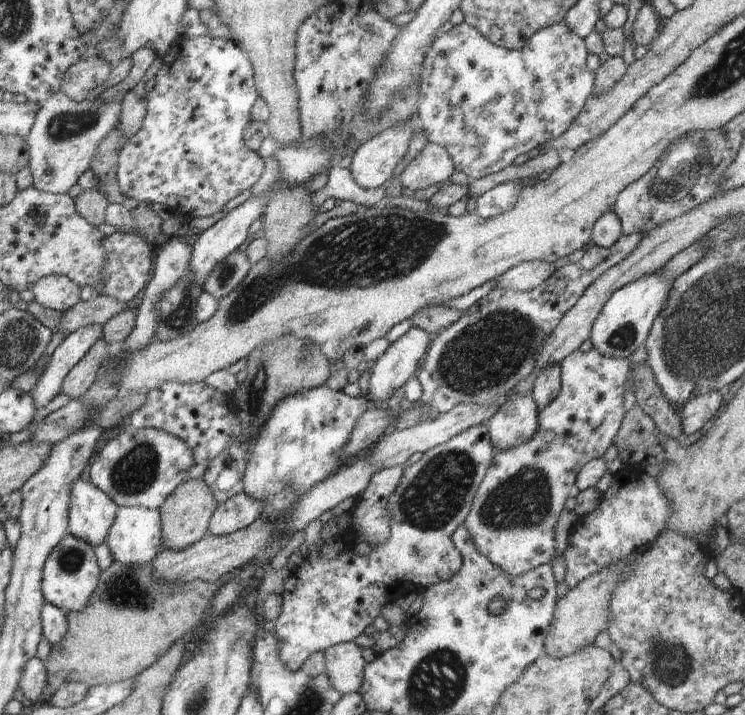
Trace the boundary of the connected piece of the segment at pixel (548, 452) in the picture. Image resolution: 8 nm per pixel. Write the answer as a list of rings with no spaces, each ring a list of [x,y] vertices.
[[[592,348],[588,352],[572,352],[560,363],[560,395],[538,412],[538,430],[534,432],[534,436],[514,448],[493,450],[492,464],[488,466],[478,486],[463,525],[470,532],[476,550],[508,576],[518,578],[547,564],[556,554],[556,521],[564,512],[566,501],[574,493],[578,472],[586,462],[604,456],[620,429],[624,414],[624,386],[629,378],[631,364],[628,357],[618,359],[602,356],[598,348]]]

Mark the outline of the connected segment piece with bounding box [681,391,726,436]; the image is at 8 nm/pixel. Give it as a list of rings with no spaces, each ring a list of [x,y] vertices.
[[[723,391],[708,392],[688,400],[682,407],[683,435],[692,435],[706,424],[717,412],[726,399]]]

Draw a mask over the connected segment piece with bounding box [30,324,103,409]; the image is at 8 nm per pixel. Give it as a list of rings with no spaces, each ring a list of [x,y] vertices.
[[[90,324],[78,328],[62,341],[52,354],[44,372],[38,377],[36,386],[30,392],[36,409],[48,406],[56,396],[60,395],[60,388],[66,374],[88,354],[88,350],[98,342],[102,334],[102,326]]]

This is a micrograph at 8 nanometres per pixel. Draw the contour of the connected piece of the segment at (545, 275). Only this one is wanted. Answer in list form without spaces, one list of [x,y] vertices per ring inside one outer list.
[[[544,261],[522,262],[494,278],[497,284],[492,290],[532,290],[548,280],[555,270],[553,264]]]

